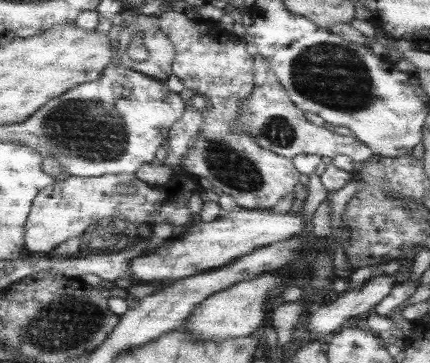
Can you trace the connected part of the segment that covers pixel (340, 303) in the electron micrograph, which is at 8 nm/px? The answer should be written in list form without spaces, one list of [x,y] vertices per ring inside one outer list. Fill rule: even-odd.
[[[395,276],[372,277],[360,289],[344,291],[325,307],[307,308],[309,335],[314,340],[327,341],[334,332],[345,326],[345,321],[370,311],[395,285]]]

